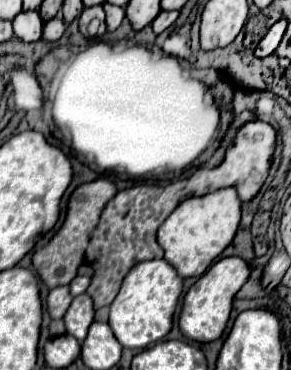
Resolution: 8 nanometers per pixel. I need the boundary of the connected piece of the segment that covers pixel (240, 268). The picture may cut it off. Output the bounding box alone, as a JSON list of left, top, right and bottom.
[178,257,250,343]

